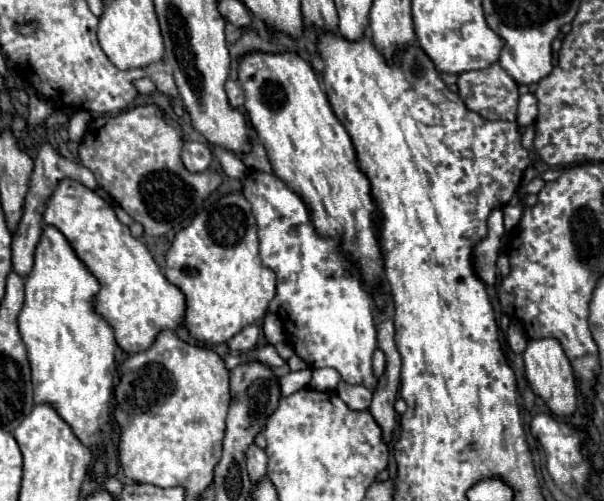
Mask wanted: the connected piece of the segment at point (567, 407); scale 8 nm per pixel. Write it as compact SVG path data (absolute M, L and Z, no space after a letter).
M532 339L526 345L524 351L524 369L526 369L526 379L532 387L532 391L546 401L550 411L558 417L568 417L576 411L576 379L572 373L572 365L568 357L562 351L562 345L558 339Z

